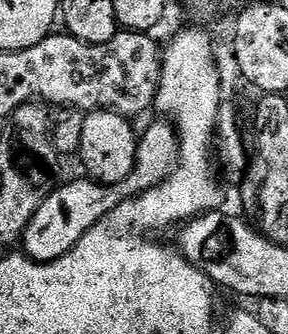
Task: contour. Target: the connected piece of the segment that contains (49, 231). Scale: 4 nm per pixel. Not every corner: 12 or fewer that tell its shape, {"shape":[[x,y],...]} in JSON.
{"shape":[[170,120],[142,130],[121,183],[62,182],[21,238],[33,261],[61,259],[113,207],[177,168]]}

